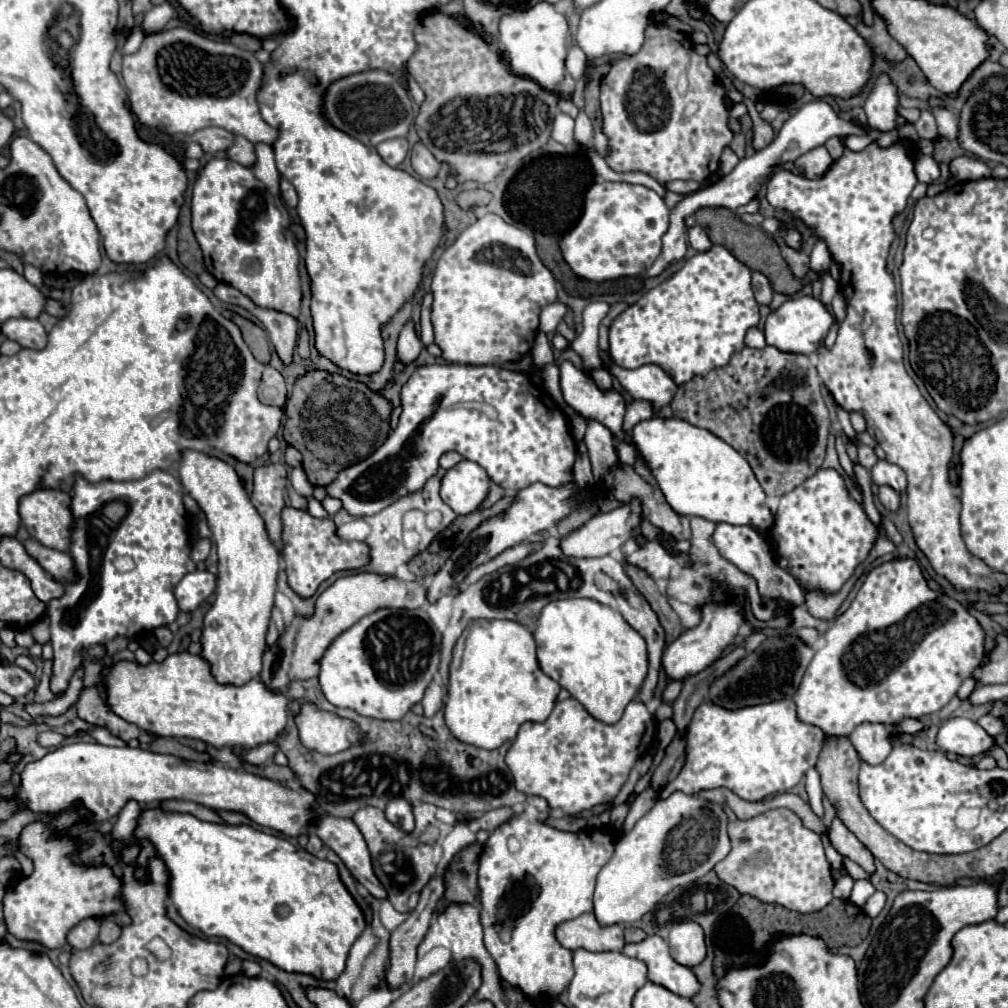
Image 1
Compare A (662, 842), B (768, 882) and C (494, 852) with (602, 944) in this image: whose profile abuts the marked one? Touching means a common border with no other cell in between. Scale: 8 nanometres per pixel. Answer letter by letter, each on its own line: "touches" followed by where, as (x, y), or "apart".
A: touches (604, 924)
B: apart
C: touches (564, 922)

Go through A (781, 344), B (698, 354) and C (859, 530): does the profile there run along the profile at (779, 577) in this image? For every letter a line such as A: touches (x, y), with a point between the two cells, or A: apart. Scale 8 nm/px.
A: apart
B: apart
C: touches (794, 578)

